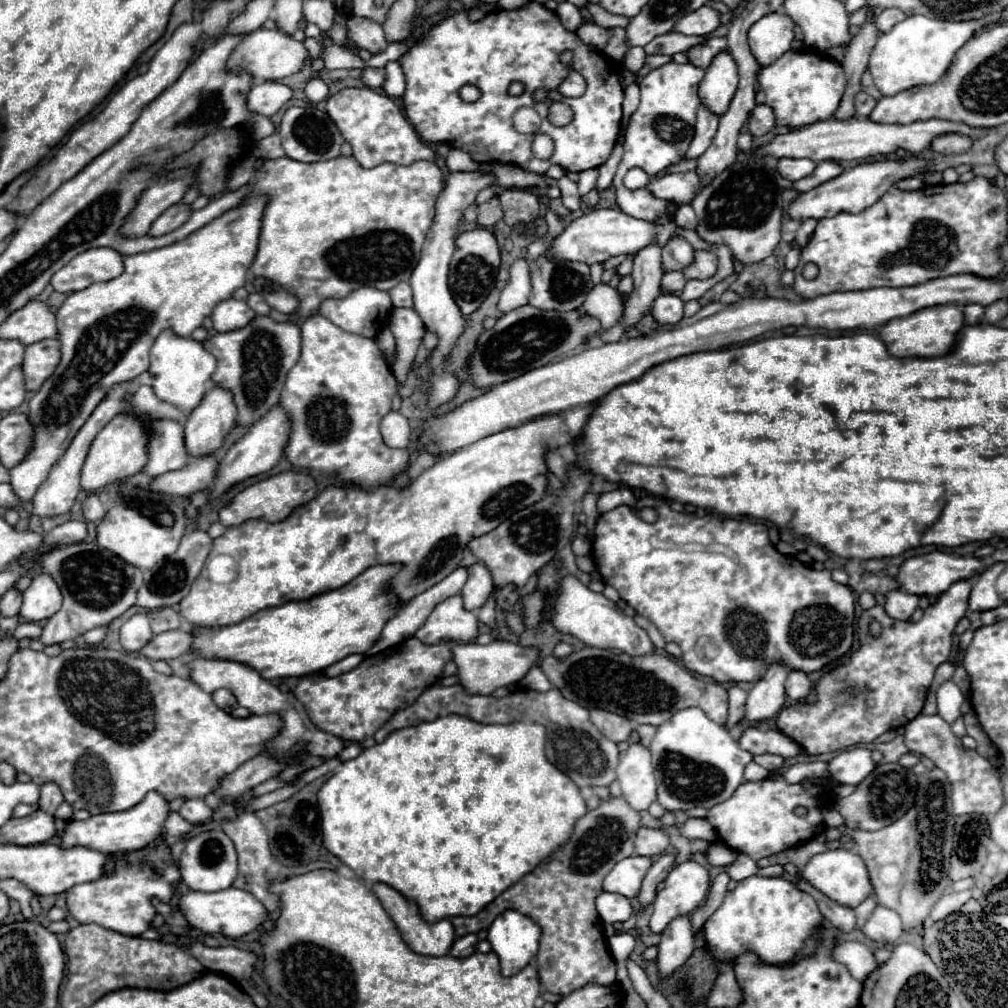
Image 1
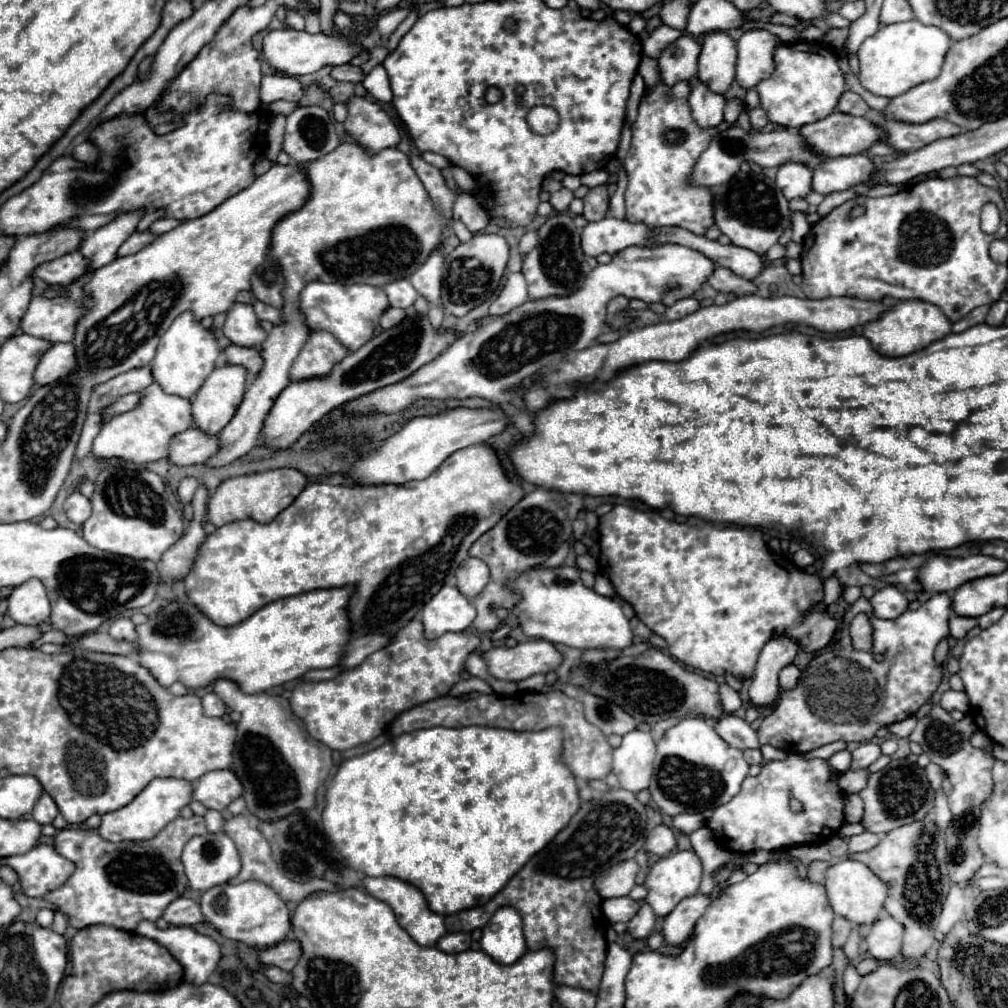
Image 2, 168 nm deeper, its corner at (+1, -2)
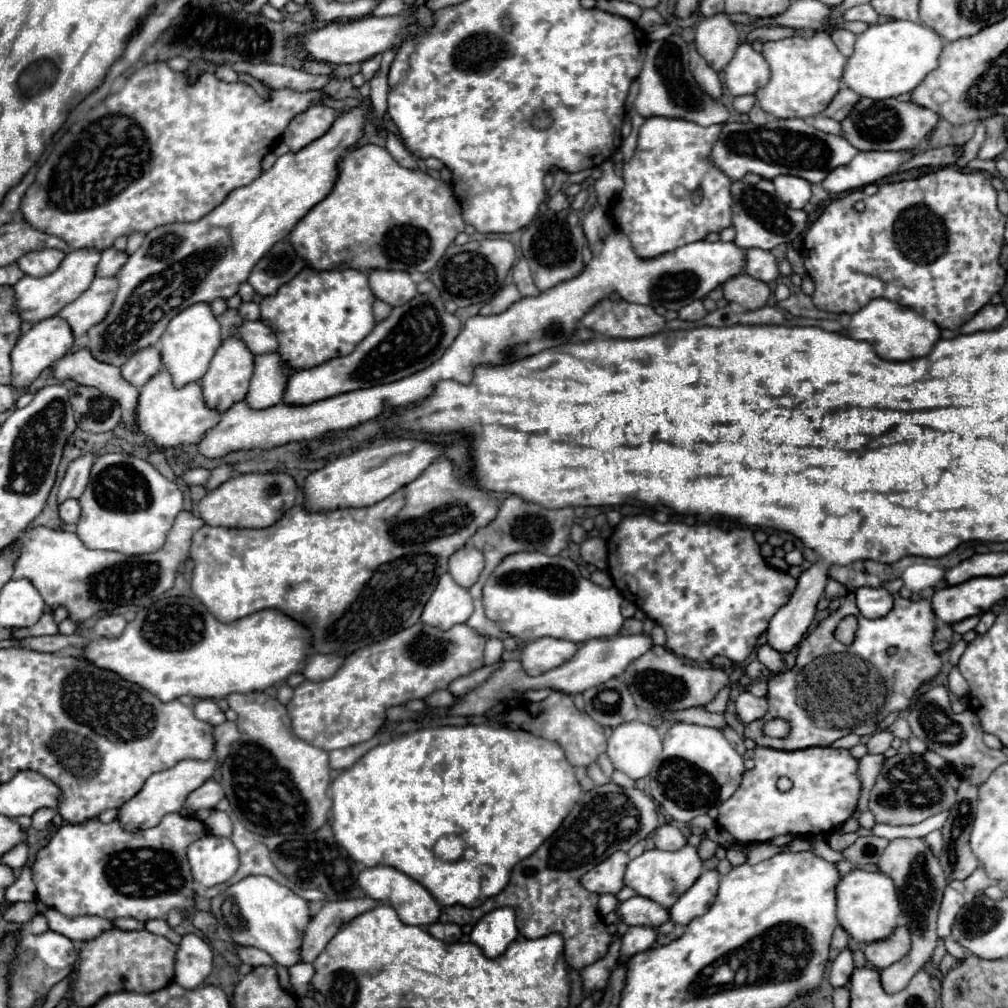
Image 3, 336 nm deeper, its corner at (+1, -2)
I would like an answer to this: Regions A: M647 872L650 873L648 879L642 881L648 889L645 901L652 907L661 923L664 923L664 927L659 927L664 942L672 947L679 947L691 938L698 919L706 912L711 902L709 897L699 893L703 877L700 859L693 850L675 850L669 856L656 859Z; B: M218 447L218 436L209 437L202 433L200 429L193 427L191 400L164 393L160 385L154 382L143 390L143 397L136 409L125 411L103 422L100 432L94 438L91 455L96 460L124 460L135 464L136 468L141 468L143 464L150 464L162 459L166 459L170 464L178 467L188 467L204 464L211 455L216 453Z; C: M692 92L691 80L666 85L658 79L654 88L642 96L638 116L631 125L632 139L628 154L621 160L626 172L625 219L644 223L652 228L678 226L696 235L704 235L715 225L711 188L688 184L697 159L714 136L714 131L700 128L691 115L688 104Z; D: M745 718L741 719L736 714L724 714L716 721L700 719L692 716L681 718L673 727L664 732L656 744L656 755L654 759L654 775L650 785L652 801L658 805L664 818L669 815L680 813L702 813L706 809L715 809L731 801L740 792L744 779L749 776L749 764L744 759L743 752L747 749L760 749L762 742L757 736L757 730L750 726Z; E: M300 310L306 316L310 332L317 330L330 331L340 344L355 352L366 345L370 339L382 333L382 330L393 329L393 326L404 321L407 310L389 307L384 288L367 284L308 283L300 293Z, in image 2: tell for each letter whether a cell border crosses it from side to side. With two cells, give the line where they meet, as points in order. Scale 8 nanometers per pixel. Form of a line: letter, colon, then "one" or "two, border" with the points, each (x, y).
A: two, border (698, 892), (692, 896), (685, 896), (661, 920)
B: two, border (192, 426), (178, 432), (169, 440), (166, 458)
C: one
D: two, border (715, 721), (715, 730), (729, 744), (742, 752)
E: two, border (389, 307), (381, 314), (379, 319), (379, 324), (383, 329)

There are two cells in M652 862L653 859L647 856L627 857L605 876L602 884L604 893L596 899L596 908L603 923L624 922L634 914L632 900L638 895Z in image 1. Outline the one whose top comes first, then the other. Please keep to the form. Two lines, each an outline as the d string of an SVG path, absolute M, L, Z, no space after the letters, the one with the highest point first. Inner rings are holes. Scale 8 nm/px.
M642 855L627 857L619 861L605 876L602 887L604 892L618 893L633 900L641 889L643 878L647 874L652 858Z
M601 893L596 899L596 908L605 924L627 921L635 912L632 900L618 893Z

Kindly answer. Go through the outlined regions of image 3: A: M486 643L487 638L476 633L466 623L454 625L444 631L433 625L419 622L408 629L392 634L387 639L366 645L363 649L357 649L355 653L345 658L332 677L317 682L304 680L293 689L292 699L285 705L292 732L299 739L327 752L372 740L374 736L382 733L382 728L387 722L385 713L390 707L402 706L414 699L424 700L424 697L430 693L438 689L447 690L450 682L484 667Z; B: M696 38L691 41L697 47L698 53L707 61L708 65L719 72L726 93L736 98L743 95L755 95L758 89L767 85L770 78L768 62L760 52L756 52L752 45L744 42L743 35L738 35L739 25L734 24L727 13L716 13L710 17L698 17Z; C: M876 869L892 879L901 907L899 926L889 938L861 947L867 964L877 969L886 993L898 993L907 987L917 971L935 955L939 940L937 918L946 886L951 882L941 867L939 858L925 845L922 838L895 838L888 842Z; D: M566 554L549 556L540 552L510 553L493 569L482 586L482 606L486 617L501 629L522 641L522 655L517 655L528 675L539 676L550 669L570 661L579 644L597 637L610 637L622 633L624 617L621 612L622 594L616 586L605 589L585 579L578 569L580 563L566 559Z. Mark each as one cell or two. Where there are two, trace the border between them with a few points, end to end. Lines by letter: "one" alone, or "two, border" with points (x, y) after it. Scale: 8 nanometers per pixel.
A: one
B: two, border (743, 40), (737, 45), (734, 54), (721, 73)
C: two, border (899, 924), (908, 929), (911, 939), (910, 948), (899, 960), (892, 962), (879, 972)
D: two, border (578, 644), (573, 640), (541, 636), (522, 645)

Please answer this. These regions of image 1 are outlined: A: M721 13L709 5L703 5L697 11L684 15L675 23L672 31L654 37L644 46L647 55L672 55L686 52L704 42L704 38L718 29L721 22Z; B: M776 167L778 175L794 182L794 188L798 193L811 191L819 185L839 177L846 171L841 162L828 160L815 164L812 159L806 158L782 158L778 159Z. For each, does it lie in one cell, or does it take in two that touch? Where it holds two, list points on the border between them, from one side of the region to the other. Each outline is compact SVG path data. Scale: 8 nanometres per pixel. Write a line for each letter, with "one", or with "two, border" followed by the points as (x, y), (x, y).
A: two, border (672, 31), (676, 30), (684, 34), (704, 37)
B: two, border (816, 164), (810, 174), (794, 182)

